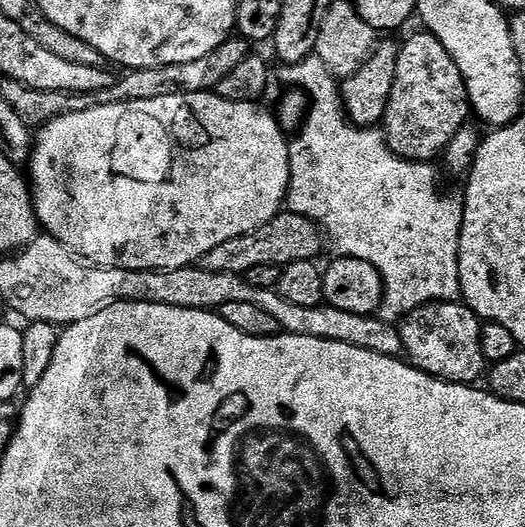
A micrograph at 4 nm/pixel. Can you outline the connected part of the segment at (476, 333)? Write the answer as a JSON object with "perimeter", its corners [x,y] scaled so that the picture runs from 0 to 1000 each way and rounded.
{"perimeter":[[[882,571],[802,579],[773,598],[758,622],[773,687],[794,702],[850,727],[905,731],[918,712],[922,717],[931,691],[916,670],[916,607]]]}

